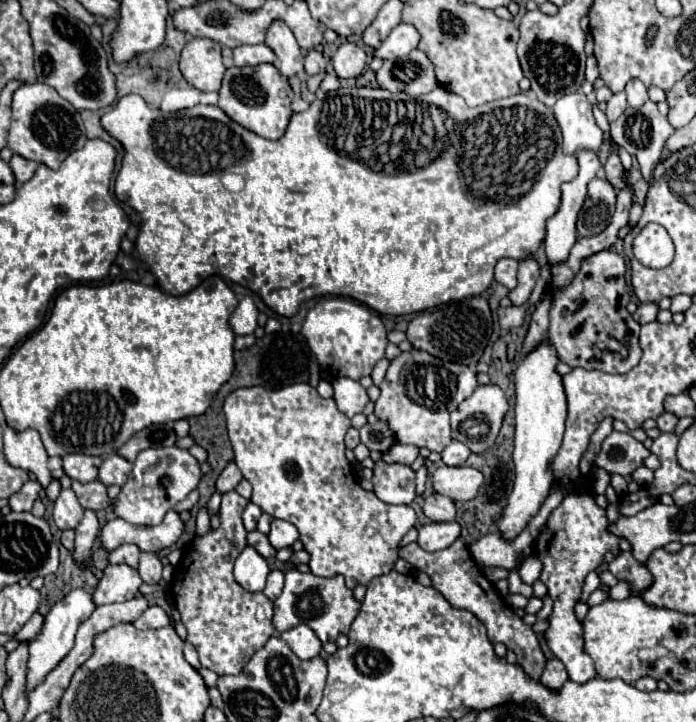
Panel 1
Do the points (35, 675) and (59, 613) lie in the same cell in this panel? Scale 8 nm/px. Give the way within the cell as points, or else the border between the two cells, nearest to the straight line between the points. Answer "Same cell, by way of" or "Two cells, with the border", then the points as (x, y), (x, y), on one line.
Same cell, by way of (51, 644)

